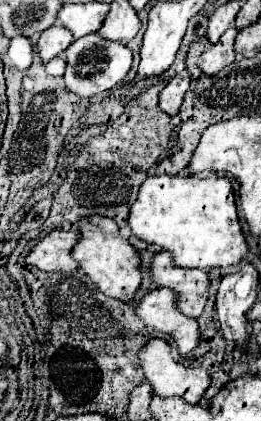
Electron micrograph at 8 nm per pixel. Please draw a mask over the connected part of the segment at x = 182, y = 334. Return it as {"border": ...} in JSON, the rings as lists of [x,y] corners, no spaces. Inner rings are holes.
{"border":[[[154,288],[144,294],[136,314],[146,326],[170,336],[170,344],[176,344],[180,354],[188,354],[198,346],[198,322],[178,312],[174,302],[172,290]]]}

